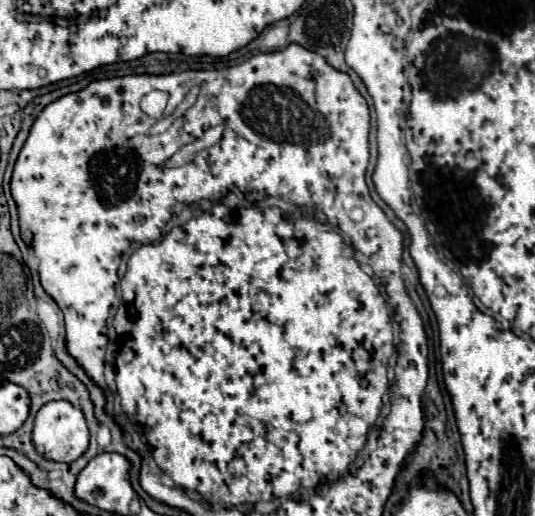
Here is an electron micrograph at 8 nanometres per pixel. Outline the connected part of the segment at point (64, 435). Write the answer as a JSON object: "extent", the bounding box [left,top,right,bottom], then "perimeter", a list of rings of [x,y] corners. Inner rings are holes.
{"extent":[34,400,90,462],"perimeter":[[[66,400],[44,404],[36,414],[34,444],[44,452],[48,460],[54,460],[54,462],[78,460],[88,450],[88,444],[90,444],[90,430],[88,430],[84,412]]]}

